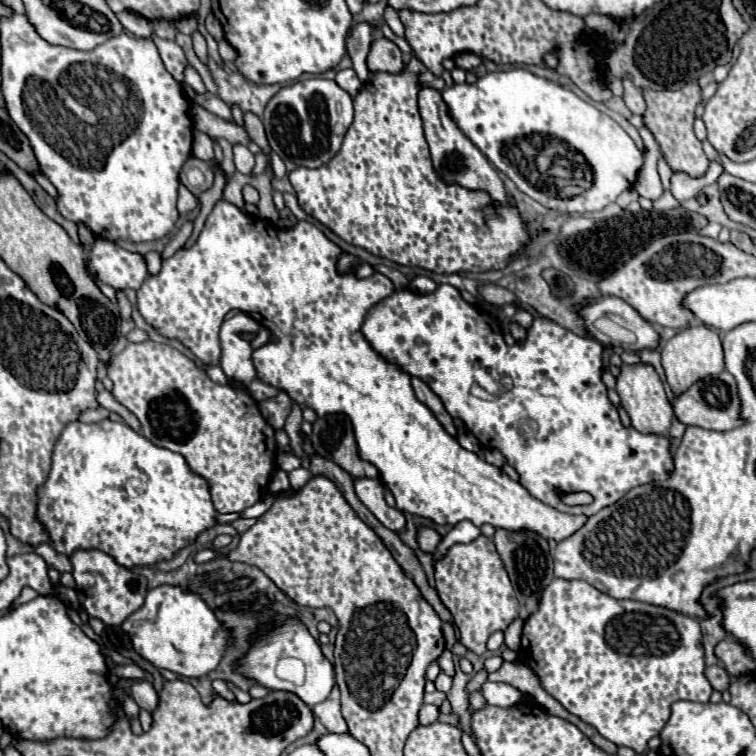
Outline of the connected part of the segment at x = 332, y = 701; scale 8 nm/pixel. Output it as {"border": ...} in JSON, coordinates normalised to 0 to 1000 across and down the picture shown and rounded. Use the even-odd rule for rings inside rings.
{"border":[[[440,909],[438,919],[427,930],[414,935],[414,943],[435,970],[462,970],[448,935],[448,909]]]}

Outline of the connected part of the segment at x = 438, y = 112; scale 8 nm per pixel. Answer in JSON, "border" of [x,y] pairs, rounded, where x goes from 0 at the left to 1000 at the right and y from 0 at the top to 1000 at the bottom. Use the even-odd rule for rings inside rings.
{"border":[[[557,115],[554,118],[554,149],[560,155],[562,184],[567,189],[570,210],[573,210],[578,229],[591,242],[607,242],[618,250],[642,250],[652,266],[676,269],[657,226],[649,221],[644,208],[612,179],[612,173],[602,165],[602,160],[597,160],[597,152],[591,149],[591,139],[586,139],[586,128],[581,128],[581,123],[583,120],[573,118],[573,115]]]}

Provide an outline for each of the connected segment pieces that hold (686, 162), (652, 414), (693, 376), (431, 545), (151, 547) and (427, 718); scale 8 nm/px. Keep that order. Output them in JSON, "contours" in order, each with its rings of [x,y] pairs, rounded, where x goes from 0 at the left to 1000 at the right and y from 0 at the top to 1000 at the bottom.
{"contours":[[[[922,110],[906,112],[898,120],[861,120],[851,118],[851,128],[856,134],[856,147],[851,152],[853,165],[866,179],[866,184],[874,192],[874,200],[893,226],[906,226],[917,234],[927,234],[935,226],[938,210],[930,202],[927,187],[917,176],[917,160],[919,160],[919,142],[927,134],[927,115]]],[[[840,480],[840,483],[821,483],[821,493],[816,499],[816,520],[821,525],[821,536],[829,541],[835,552],[835,562],[848,573],[872,573],[882,575],[888,565],[888,530],[880,520],[877,504],[872,501],[864,483],[856,480]]],[[[933,430],[922,433],[909,433],[906,438],[896,440],[890,448],[885,448],[877,462],[874,462],[874,483],[882,496],[882,507],[890,517],[893,525],[903,522],[917,507],[935,496],[948,496],[959,488],[956,480],[956,462],[954,462],[954,448],[946,438],[935,435]]],[[[554,697],[552,716],[557,728],[567,731],[567,734],[573,734],[573,731],[575,731],[578,721],[583,718],[583,713],[586,713],[586,710],[583,710],[575,700],[570,700],[570,697]]],[[[144,554],[123,562],[97,557],[83,567],[70,594],[65,634],[52,647],[49,671],[49,687],[65,702],[75,731],[94,734],[102,726],[131,726],[168,753],[229,739],[234,729],[258,718],[263,705],[287,692],[284,681],[274,634],[255,626],[242,602],[208,591],[168,560],[149,560]]],[[[560,933],[557,940],[554,940],[554,956],[557,959],[570,959],[573,954],[578,954],[581,948],[581,935],[578,933]]]]}

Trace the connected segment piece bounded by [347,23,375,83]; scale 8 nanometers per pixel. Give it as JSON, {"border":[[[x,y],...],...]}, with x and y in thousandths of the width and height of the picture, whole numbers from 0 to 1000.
{"border":[[[475,30],[467,44],[459,49],[459,67],[467,78],[467,91],[472,97],[472,102],[483,110],[485,102],[488,102],[488,91],[485,91],[485,83],[483,83],[483,75],[488,70],[488,62],[491,62],[491,54],[493,54],[493,46],[496,46],[496,38],[485,30]]]}

